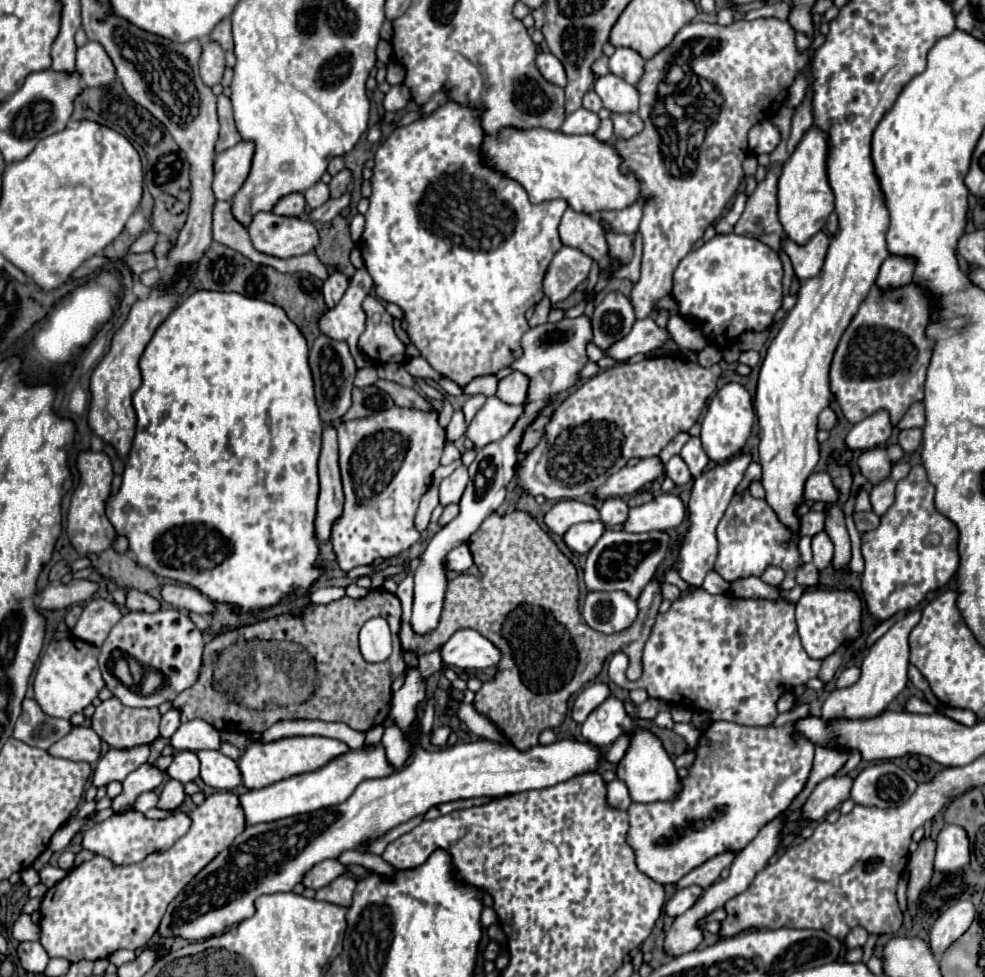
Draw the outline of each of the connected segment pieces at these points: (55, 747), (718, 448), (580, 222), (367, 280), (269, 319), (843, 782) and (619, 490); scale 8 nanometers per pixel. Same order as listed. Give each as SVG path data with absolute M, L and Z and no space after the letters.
M74 726L66 738L58 740L48 748L48 754L56 758L68 758L74 762L84 760L92 764L100 758L100 750L102 750L102 740L92 728Z
M740 384L722 386L716 392L716 396L710 400L706 416L702 420L700 440L702 440L704 452L708 454L708 458L720 464L720 462L728 462L730 458L738 456L746 446L746 440L752 432L752 424L754 424L754 408L752 408L752 398L748 390Z
M568 208L560 220L558 232L560 232L562 244L578 248L584 254L588 254L590 258L600 262L602 274L600 274L600 280L598 280L592 294L604 290L604 286L608 282L608 266L614 262L608 256L606 238L604 238L604 232L602 232L598 218L594 218L590 214L580 214L580 212L574 212L572 208Z
M366 268L356 270L342 300L332 310L326 310L320 320L320 332L334 340L348 342L360 368L368 366L368 360L358 352L356 344L358 344L358 338L364 332L364 324L366 324L362 300L370 294L370 290L372 290L372 278L370 278L368 270Z
M196 290L176 310L172 310L154 332L142 354L140 370L142 386L134 392L132 398L138 416L136 436L126 460L126 470L122 474L122 488L116 496L110 496L106 504L108 520L114 524L120 536L128 538L130 550L136 554L138 564L154 570L158 576L190 584L210 600L232 604L238 608L238 612L264 610L286 594L306 594L322 574L322 570L316 566L318 540L314 538L314 518L318 500L316 462L320 456L320 438L324 426L318 416L314 398L314 382L308 366L308 344L300 328L286 316L280 306L270 302L246 298L236 292Z
M848 774L844 776L830 776L826 780L822 780L814 792L810 794L810 798L806 800L802 812L804 818L810 820L822 820L828 812L832 812L834 808L838 808L844 800L850 798L850 790L852 790L852 778Z
M650 456L638 460L634 466L624 466L616 474L608 478L604 486L596 490L596 498L604 500L610 496L626 496L638 492L644 484L654 482L664 472L664 462L660 462L660 456Z

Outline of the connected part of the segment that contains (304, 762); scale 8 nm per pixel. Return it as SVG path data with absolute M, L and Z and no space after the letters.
M294 736L294 738L276 740L270 744L252 744L250 748L244 750L242 758L238 760L238 768L242 772L244 786L254 790L254 788L270 786L278 780L284 780L284 778L290 778L296 774L314 772L346 752L350 752L350 748L340 740L322 738L322 736Z

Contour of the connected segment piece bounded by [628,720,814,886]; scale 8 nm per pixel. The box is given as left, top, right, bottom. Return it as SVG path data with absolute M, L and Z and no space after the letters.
M716 720L702 732L694 754L696 758L688 768L688 776L680 780L680 794L676 794L672 802L632 802L628 808L628 846L634 850L636 866L642 874L662 886L678 882L690 870L698 868L716 854L722 854L726 850L738 852L750 840L754 840L760 828L782 814L804 788L814 760L814 746L812 742L804 742L804 738L800 738L800 742L792 738L792 722L784 726L760 728Z

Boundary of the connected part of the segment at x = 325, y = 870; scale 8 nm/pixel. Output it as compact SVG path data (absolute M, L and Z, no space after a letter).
M324 860L320 864L316 864L306 876L304 876L304 886L312 888L312 890L320 890L324 886L328 886L332 880L336 880L338 876L346 874L346 866L338 860Z

